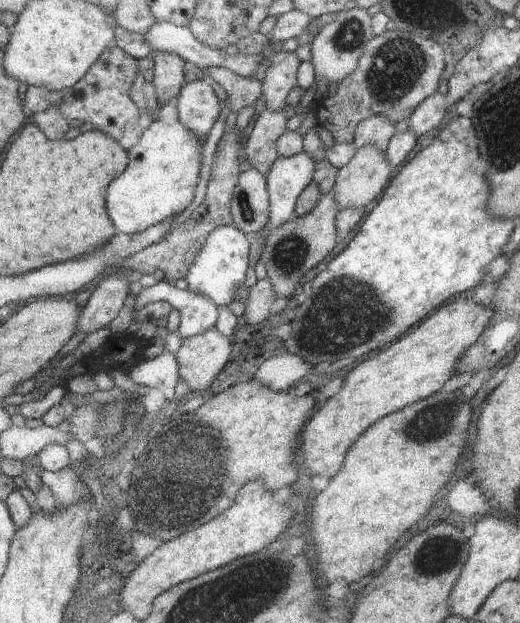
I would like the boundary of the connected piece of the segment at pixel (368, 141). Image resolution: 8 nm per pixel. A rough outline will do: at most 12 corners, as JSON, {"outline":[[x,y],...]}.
{"outline":[[373,115],[356,125],[355,150],[374,145],[384,152],[394,132],[388,119]]}

